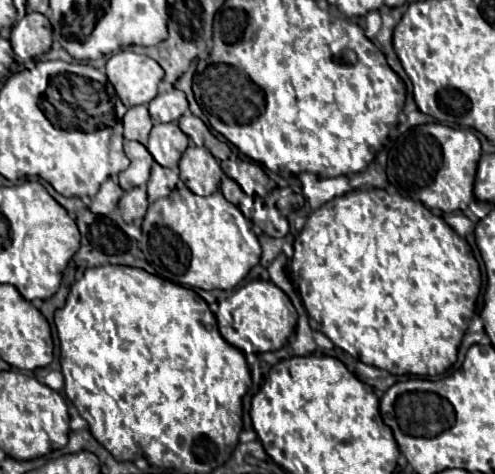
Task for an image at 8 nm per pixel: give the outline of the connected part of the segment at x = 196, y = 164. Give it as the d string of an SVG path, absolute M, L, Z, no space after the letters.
M191 142L181 156L179 170L183 172L181 180L185 186L197 196L209 196L219 190L223 170L207 148L197 148Z

